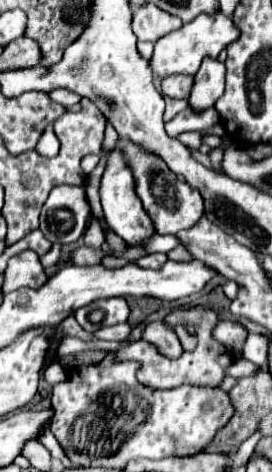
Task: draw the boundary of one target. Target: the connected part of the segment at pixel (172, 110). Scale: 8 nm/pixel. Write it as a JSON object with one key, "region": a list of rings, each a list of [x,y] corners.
{"region":[[[165,98],[165,102],[167,102],[167,108],[165,108],[165,120],[171,120],[177,112],[181,112],[181,110],[185,110],[189,104],[187,104],[187,100],[177,100],[177,98]]]}

